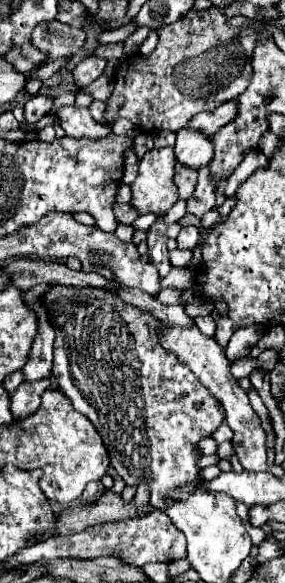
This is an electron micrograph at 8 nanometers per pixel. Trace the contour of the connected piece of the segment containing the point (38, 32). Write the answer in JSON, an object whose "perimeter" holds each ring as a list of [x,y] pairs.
{"perimeter":[[[51,20],[51,22],[43,22],[35,26],[31,34],[31,42],[35,48],[45,52],[49,60],[71,58],[79,50],[83,50],[85,32],[81,28]]]}

